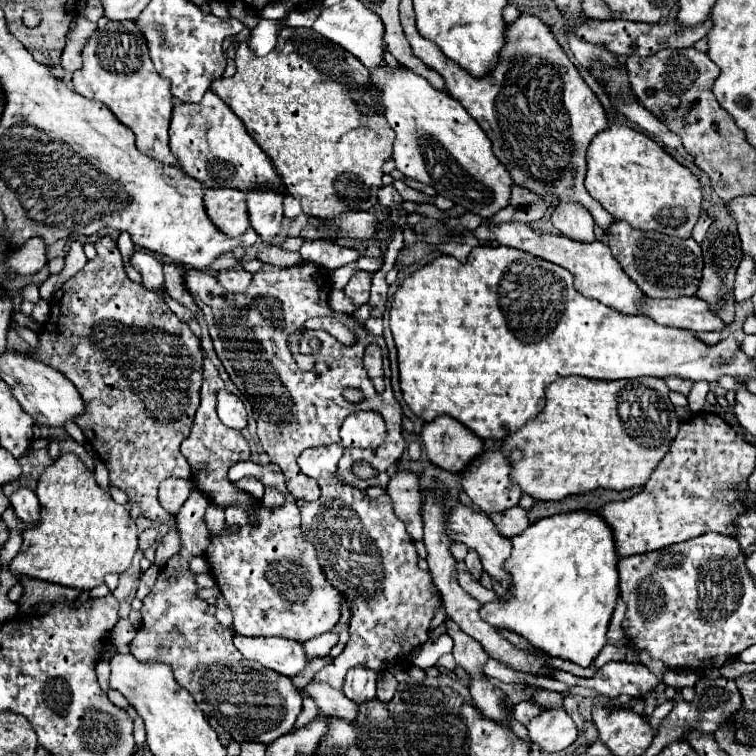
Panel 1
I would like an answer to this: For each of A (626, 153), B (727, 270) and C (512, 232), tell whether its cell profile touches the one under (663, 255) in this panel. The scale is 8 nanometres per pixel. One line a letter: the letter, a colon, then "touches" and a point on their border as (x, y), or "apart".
A: touches (651, 229)
B: touches (702, 269)
C: touches (625, 272)

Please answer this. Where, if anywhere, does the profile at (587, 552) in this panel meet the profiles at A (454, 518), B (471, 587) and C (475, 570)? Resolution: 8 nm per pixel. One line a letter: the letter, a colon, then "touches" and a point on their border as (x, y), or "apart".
A: touches (505, 560)
B: touches (490, 601)
C: apart

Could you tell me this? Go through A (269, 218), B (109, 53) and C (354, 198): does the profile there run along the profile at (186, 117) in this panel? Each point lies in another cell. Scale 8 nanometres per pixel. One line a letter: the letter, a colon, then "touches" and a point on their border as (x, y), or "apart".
A: touches (263, 185)
B: touches (168, 138)
C: touches (249, 134)

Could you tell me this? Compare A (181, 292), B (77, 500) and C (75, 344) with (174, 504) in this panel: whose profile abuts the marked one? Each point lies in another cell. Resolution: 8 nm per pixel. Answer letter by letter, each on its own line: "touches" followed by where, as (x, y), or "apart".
A: apart
B: apart
C: touches (158, 490)

